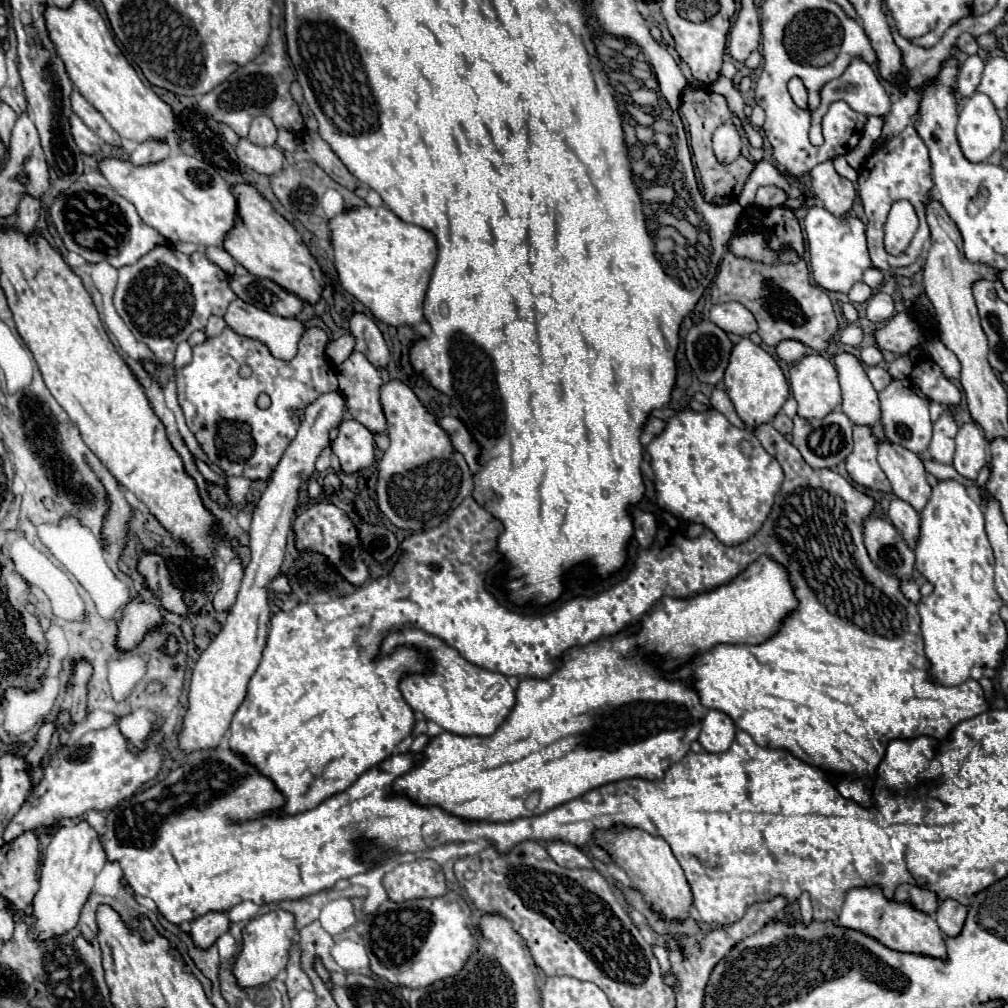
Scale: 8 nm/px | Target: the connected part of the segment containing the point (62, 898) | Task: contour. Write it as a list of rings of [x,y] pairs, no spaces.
[[[78,822],[76,826],[60,826],[50,846],[44,852],[42,870],[40,870],[40,888],[32,902],[32,932],[38,942],[46,942],[52,938],[62,938],[68,930],[76,926],[80,920],[80,910],[88,900],[94,878],[106,864],[106,854],[100,844],[100,836],[86,822]]]

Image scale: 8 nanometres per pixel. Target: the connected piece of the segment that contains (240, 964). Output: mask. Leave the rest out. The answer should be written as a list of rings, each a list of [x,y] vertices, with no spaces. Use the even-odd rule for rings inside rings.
[[[276,910],[264,916],[252,918],[242,930],[242,950],[232,964],[232,974],[236,978],[236,984],[240,988],[254,988],[274,980],[276,974],[284,970],[288,964],[288,950],[294,934],[296,934],[294,916],[290,912]]]

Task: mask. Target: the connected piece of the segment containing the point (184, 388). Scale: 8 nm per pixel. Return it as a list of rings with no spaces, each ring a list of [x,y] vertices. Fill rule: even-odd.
[[[226,326],[222,334],[218,334],[216,338],[208,338],[206,342],[194,346],[192,362],[182,368],[176,368],[178,402],[184,410],[190,430],[194,432],[196,440],[202,444],[204,452],[208,454],[208,460],[218,468],[222,468],[228,476],[248,476],[252,480],[268,478],[270,470],[276,468],[284,450],[296,436],[296,430],[300,426],[300,418],[296,416],[296,410],[304,410],[310,402],[314,402],[324,392],[338,390],[336,374],[326,356],[328,344],[330,338],[322,328],[308,326],[300,338],[298,354],[290,362],[284,362],[274,358],[268,346],[264,346],[260,340],[240,338],[240,334],[236,334],[230,326]],[[260,394],[270,396],[272,402],[270,408],[262,410],[256,406]]]

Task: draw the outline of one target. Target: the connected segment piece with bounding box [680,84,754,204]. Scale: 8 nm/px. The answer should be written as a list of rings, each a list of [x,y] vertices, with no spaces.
[[[690,84],[684,94],[682,94],[682,104],[680,104],[680,112],[684,114],[684,118],[688,120],[688,132],[690,132],[690,148],[692,148],[692,156],[694,162],[698,166],[702,184],[704,184],[704,200],[710,204],[728,204],[734,202],[740,194],[740,190],[744,188],[744,182],[748,180],[750,172],[754,170],[754,162],[746,160],[744,156],[736,158],[730,164],[722,164],[716,160],[714,150],[712,150],[712,132],[716,126],[724,124],[726,120],[732,120],[732,110],[728,108],[728,102],[724,96],[710,92],[702,86]]]

